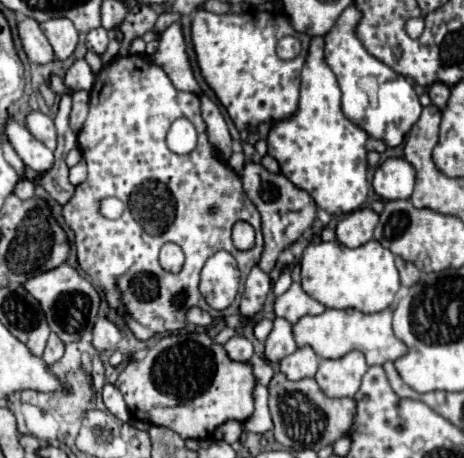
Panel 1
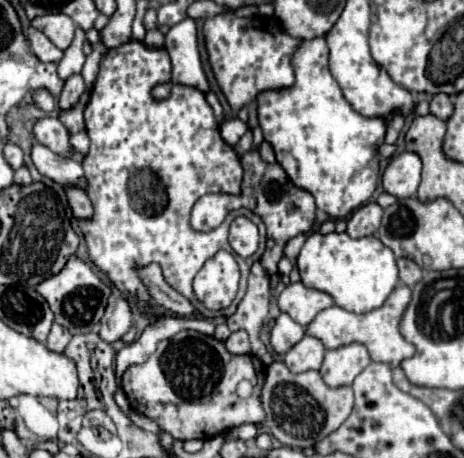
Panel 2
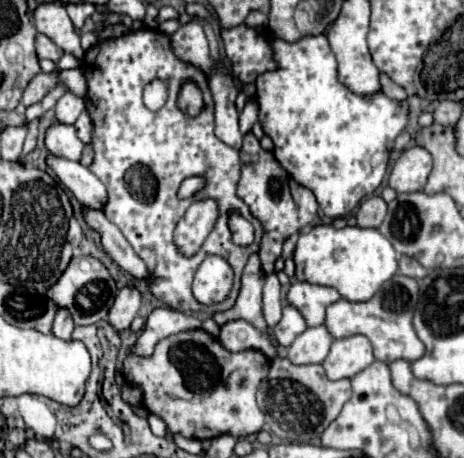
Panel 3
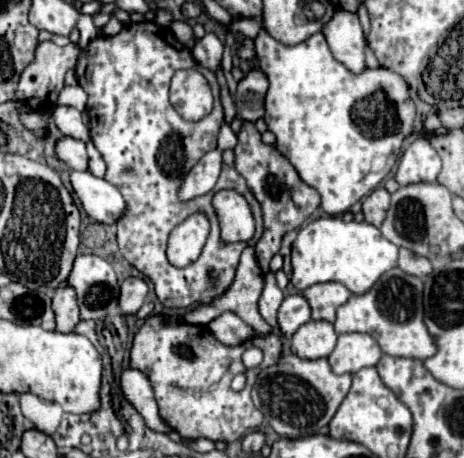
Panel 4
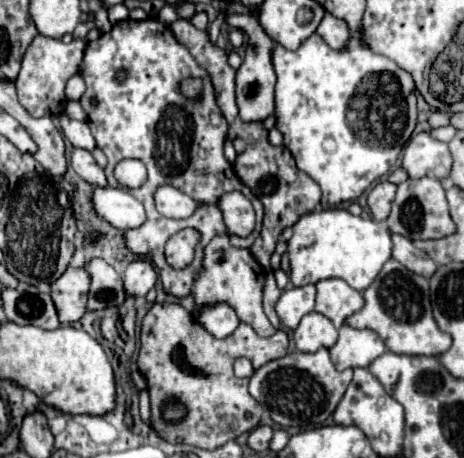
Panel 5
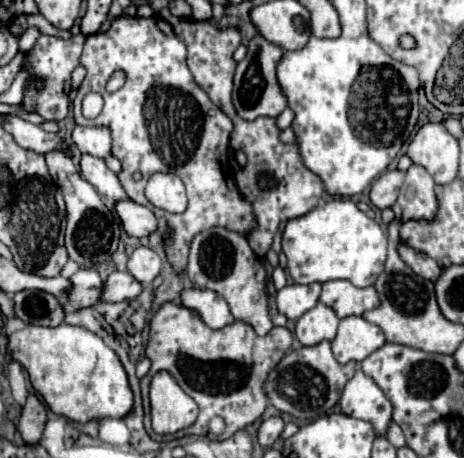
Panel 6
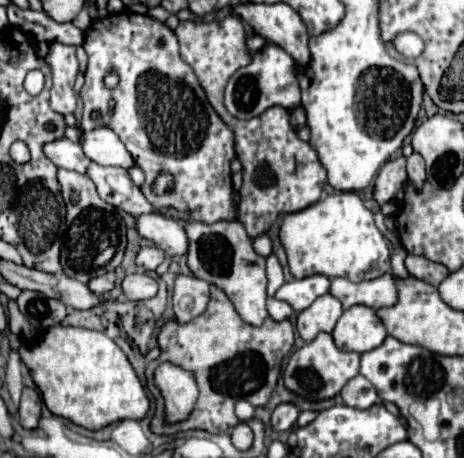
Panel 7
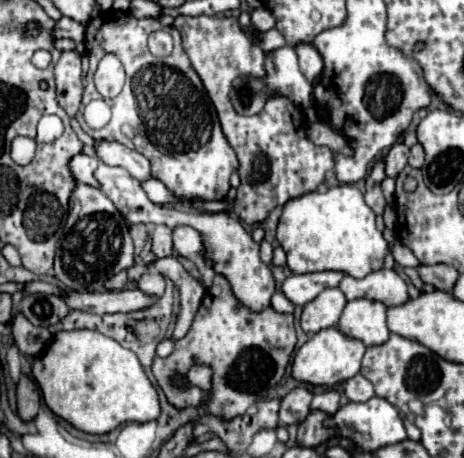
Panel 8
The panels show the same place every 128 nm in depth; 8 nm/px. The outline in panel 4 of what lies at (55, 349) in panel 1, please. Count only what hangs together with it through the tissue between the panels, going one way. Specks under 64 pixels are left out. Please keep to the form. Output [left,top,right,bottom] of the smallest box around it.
[52,282,80,332]

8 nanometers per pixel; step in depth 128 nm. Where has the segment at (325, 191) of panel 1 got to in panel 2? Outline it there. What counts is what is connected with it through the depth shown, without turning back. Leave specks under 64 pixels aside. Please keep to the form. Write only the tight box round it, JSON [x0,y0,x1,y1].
[256,38,388,220]

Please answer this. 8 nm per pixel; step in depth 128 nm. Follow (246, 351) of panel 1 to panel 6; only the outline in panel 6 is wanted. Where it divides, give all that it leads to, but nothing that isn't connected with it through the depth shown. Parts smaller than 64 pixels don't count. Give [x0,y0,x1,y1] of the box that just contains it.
[180,288,234,330]

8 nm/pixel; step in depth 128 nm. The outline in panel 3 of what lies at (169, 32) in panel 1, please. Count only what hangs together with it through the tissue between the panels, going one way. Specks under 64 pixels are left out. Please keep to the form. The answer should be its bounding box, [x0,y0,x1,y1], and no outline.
[172,20,212,74]

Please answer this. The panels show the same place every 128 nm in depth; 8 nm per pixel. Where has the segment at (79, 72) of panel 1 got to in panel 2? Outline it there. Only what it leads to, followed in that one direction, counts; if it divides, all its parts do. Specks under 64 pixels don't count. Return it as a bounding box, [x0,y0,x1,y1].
[58,74,86,110]

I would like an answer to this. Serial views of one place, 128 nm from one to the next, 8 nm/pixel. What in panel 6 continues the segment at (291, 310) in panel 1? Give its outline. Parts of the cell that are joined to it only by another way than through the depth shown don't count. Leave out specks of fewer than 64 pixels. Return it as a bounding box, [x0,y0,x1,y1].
[320,280,380,318]

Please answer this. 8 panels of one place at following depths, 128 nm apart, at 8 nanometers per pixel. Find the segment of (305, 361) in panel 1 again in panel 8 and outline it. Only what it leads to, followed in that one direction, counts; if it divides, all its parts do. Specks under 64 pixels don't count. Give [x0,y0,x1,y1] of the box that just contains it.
[300,288,346,334]

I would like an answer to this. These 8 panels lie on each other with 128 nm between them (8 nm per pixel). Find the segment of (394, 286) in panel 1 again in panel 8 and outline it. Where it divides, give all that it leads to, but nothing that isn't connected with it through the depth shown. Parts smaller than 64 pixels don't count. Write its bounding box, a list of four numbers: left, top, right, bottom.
[276,184,420,278]

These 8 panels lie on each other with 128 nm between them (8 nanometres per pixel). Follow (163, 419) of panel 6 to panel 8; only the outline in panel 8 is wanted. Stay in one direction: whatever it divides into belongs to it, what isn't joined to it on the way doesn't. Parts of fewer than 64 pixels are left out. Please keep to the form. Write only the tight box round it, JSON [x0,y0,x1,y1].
[186,366,212,394]

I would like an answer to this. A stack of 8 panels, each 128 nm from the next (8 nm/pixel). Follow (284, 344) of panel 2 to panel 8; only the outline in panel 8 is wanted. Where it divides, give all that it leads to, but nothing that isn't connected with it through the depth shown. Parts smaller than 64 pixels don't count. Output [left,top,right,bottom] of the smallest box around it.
[282,270,346,306]

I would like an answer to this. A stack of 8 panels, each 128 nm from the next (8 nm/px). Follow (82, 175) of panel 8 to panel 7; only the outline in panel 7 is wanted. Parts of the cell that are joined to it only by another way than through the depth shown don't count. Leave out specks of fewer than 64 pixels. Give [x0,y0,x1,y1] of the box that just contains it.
[44,138,90,174]

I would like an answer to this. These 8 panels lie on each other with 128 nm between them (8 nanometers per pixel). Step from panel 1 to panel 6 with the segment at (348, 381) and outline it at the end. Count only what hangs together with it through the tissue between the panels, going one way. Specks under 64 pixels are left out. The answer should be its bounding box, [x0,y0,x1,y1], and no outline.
[332,316,384,364]

